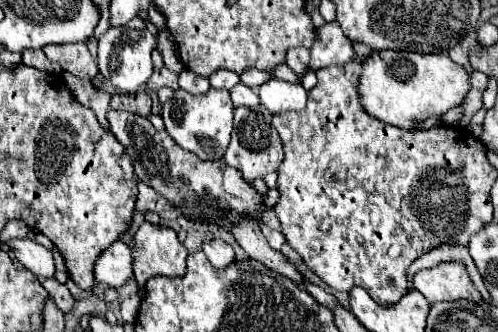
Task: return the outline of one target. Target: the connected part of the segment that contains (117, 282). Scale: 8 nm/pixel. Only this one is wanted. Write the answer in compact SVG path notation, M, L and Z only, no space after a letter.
M114 241L96 261L94 277L98 283L110 287L122 287L134 275L132 249L122 241Z

